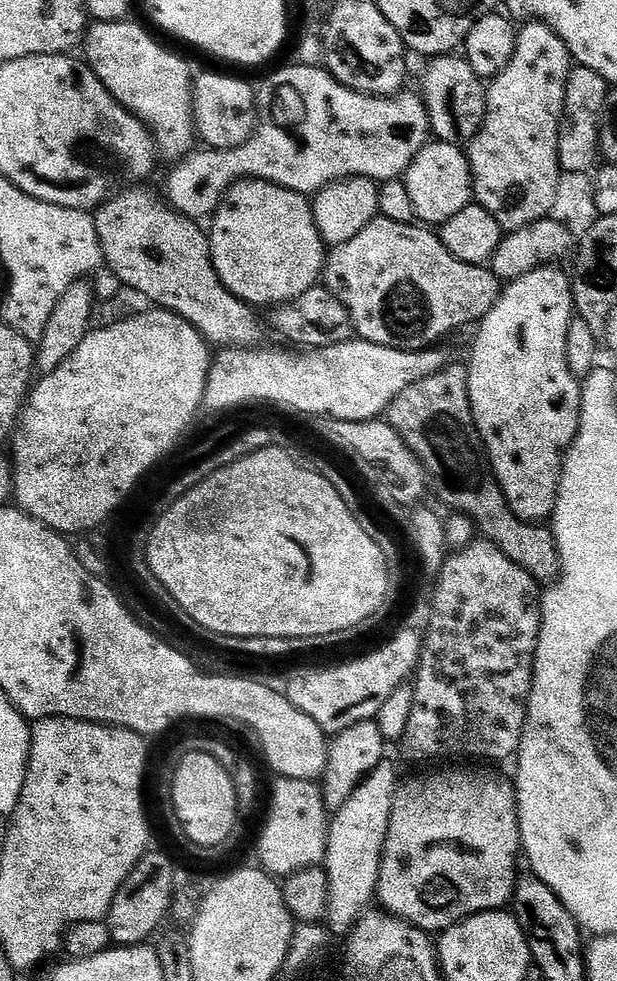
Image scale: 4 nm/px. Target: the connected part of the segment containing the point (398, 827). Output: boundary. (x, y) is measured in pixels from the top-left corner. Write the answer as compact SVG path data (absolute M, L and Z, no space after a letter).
M476 766L480 768L440 768L437 772L424 772L421 776L412 776L403 781L396 789L394 806L390 814L390 826L386 834L386 846L384 857L380 863L380 887L378 898L381 899L385 909L391 910L402 920L408 920L418 928L423 928L430 934L439 933L449 924L464 920L467 916L473 916L479 912L495 912L503 909L504 904L513 899L516 894L516 859L521 859L522 845L520 842L520 819L518 818L518 806L516 805L516 789L513 781L496 772L491 772L491 767Z

